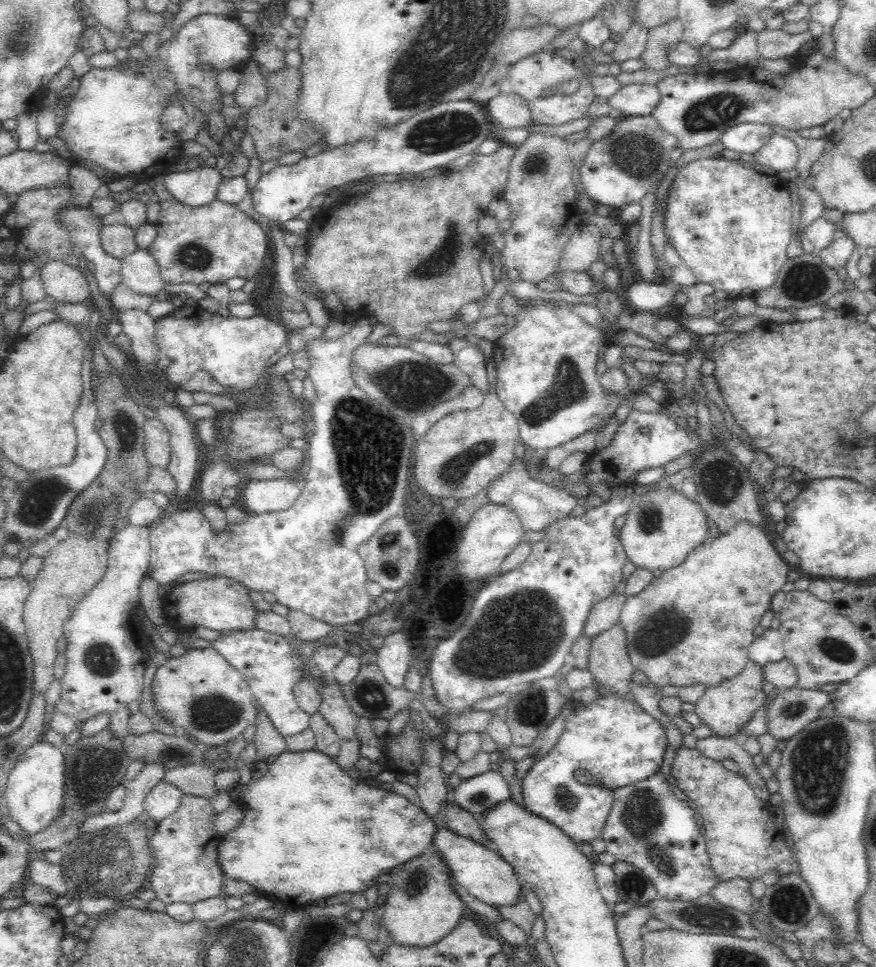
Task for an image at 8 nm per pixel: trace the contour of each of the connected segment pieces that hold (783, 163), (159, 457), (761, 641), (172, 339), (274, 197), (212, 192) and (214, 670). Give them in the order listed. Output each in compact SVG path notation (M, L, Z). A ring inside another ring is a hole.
M773 133L766 146L753 155L755 163L766 166L773 174L796 169L798 148L790 138Z
M157 418L146 419L143 425L145 432L145 455L152 467L166 469L171 458L169 432Z
M764 629L762 636L754 638L750 645L748 660L761 666L784 658L783 638L778 629Z
M198 302L193 305L179 303L168 316L155 319L154 334L161 357L172 361L163 371L169 388L186 384L202 370L222 388L235 393L256 385L265 376L267 361L289 341L283 323L269 319L262 312L251 318L222 317L219 312L204 309Z
M483 98L441 102L389 129L380 129L372 142L360 140L350 146L316 153L292 165L278 165L260 177L252 192L252 204L258 214L281 227L282 223L298 217L302 210L306 210L314 196L325 195L331 188L352 184L367 176L416 176L432 168L443 171L456 158L478 154L480 146L490 137L493 128L494 123L488 117Z
M192 165L165 171L165 189L180 201L192 207L207 205L216 199L216 188L220 184L220 171L216 167Z
M214 647L193 648L183 655L170 657L158 666L151 682L152 706L164 722L174 728L176 734L192 737L202 746L212 747L241 737L246 728L257 722L257 712L252 705L253 694L249 684Z

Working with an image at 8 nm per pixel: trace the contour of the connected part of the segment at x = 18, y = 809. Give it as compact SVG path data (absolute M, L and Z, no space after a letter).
M43 739L20 755L20 760L8 775L1 801L9 819L20 825L25 836L34 837L56 824L64 810L65 780L63 746L58 747Z

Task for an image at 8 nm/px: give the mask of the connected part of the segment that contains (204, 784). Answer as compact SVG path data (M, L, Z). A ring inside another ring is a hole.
M202 763L177 766L164 772L162 780L178 787L183 793L194 796L204 796L214 799L220 790L215 785L215 766L208 767Z

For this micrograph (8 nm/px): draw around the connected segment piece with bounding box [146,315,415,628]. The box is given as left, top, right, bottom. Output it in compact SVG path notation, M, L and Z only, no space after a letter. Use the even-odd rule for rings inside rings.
M370 315L369 317L360 317L357 325L350 326L342 338L338 340L328 341L314 340L310 342L304 350L310 355L310 370L308 377L312 380L314 389L316 390L316 397L312 399L310 403L309 421L311 431L306 438L306 451L308 470L304 474L304 480L300 485L302 493L293 502L290 508L284 509L281 512L270 512L264 514L248 513L245 521L242 524L228 523L226 528L222 530L218 535L214 535L212 526L208 523L208 520L201 511L198 510L175 510L168 518L160 518L155 524L149 527L149 541L151 546L148 572L146 577L156 581L158 588L163 585L170 585L176 582L182 575L187 572L210 572L210 574L220 574L222 577L228 577L232 581L239 582L247 588L252 588L258 592L271 592L276 596L278 603L287 606L289 610L300 610L316 620L325 622L334 627L342 627L346 624L357 624L364 621L370 614L368 608L373 600L366 592L366 582L368 577L364 568L364 561L362 557L357 554L357 548L363 542L366 542L379 528L392 517L401 517L403 513L404 499L407 496L407 488L409 486L408 474L410 474L410 452L415 447L414 437L412 437L412 431L407 427L407 422L396 419L389 409L386 409L380 405L377 400L368 397L368 394L364 393L354 377L352 377L352 360L354 360L354 352L358 348L362 347L367 342L367 336L372 332L372 328L376 326L376 317Z

